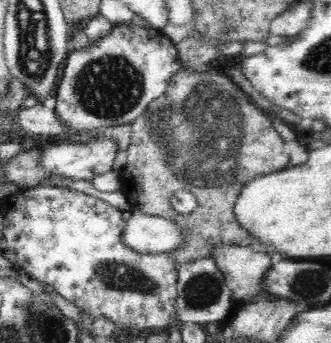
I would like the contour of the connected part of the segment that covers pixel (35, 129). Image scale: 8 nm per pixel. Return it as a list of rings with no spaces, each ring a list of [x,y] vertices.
[[[50,96],[43,103],[23,108],[17,116],[17,123],[23,126],[27,135],[67,136],[69,126],[61,121],[56,112],[57,99]]]

